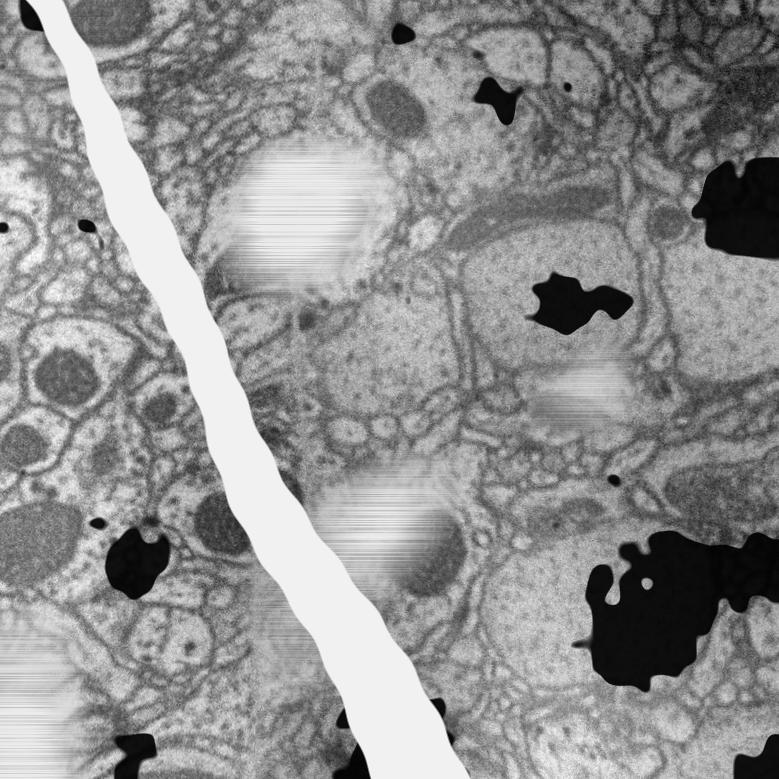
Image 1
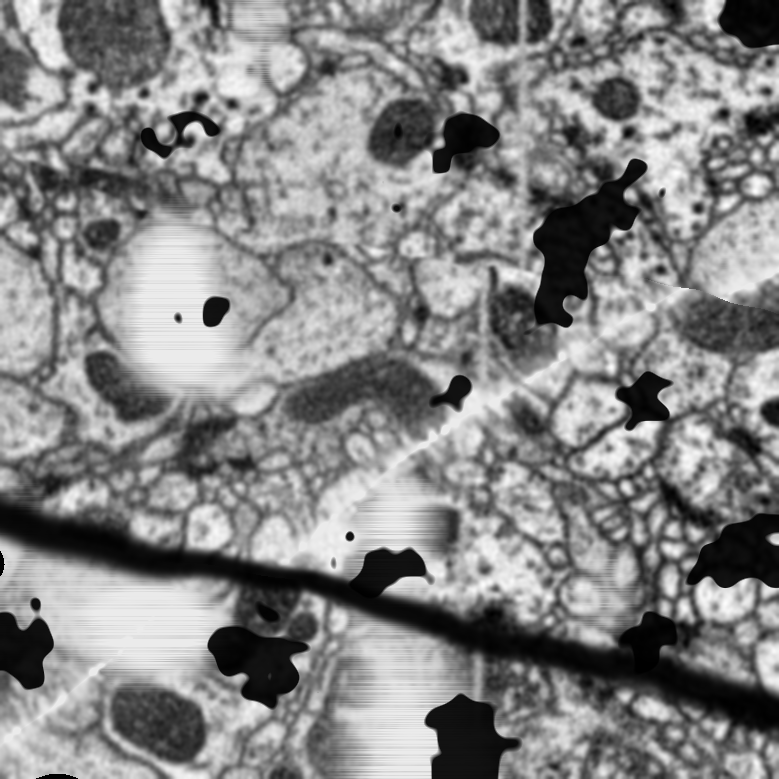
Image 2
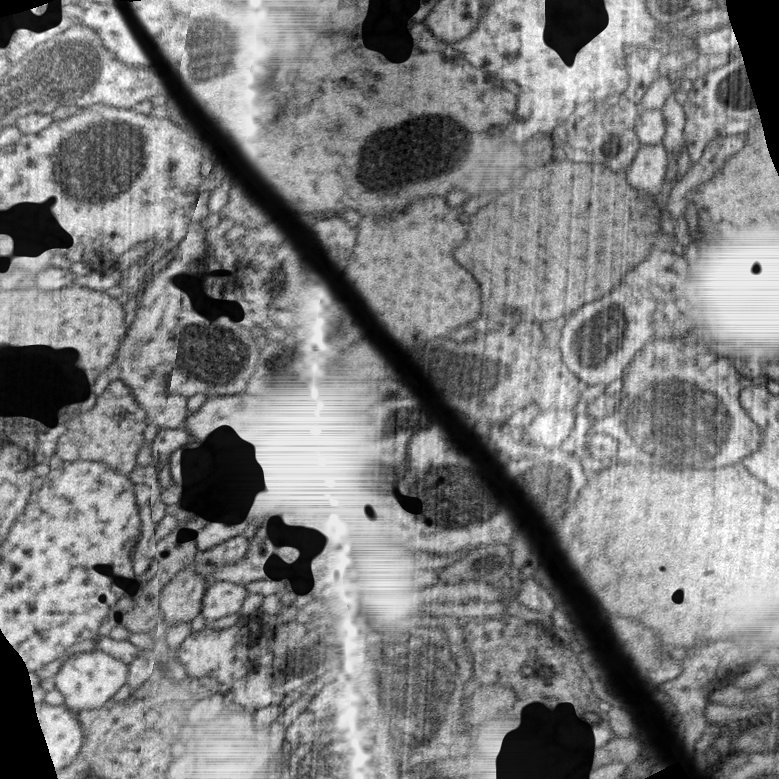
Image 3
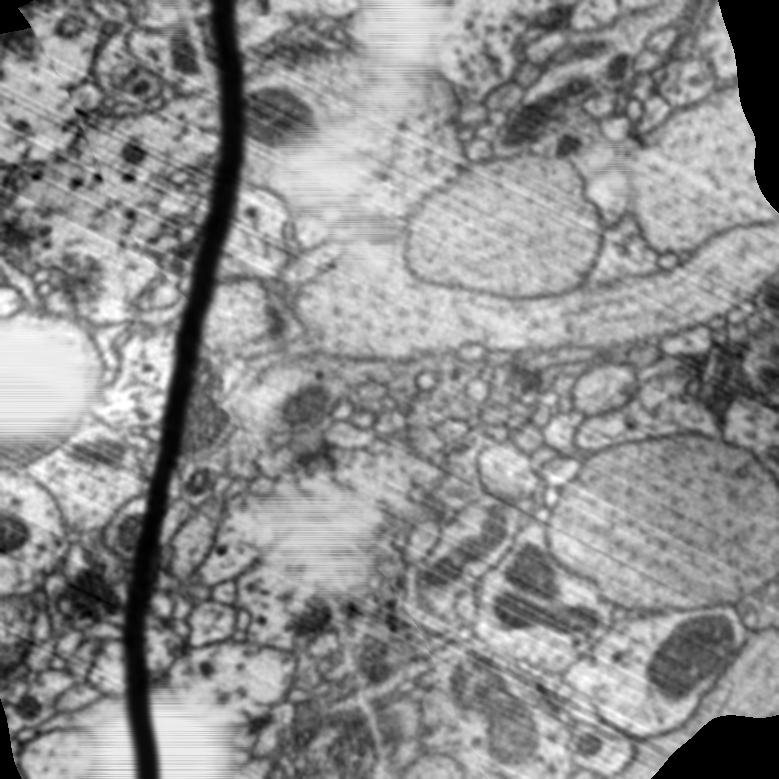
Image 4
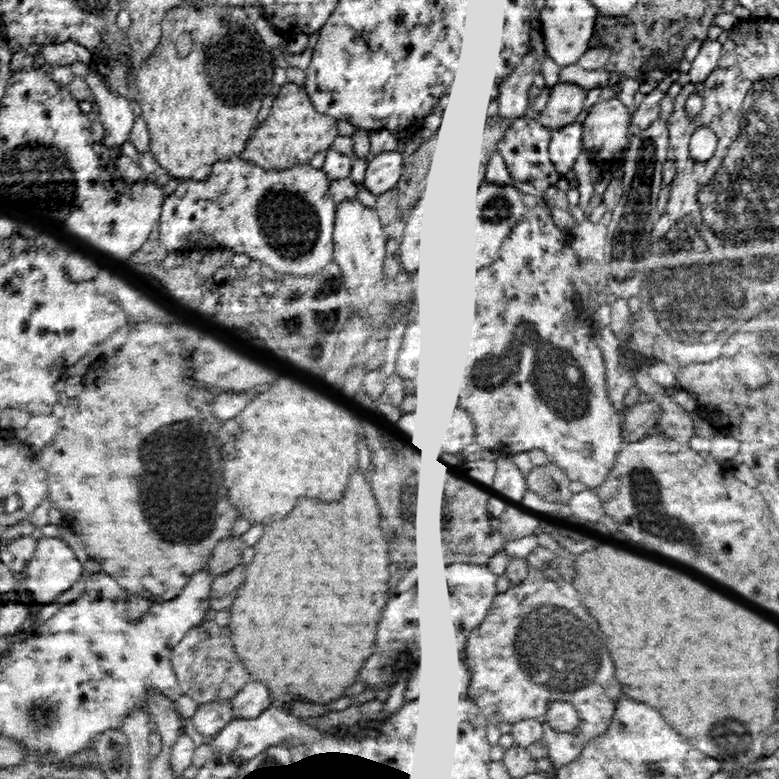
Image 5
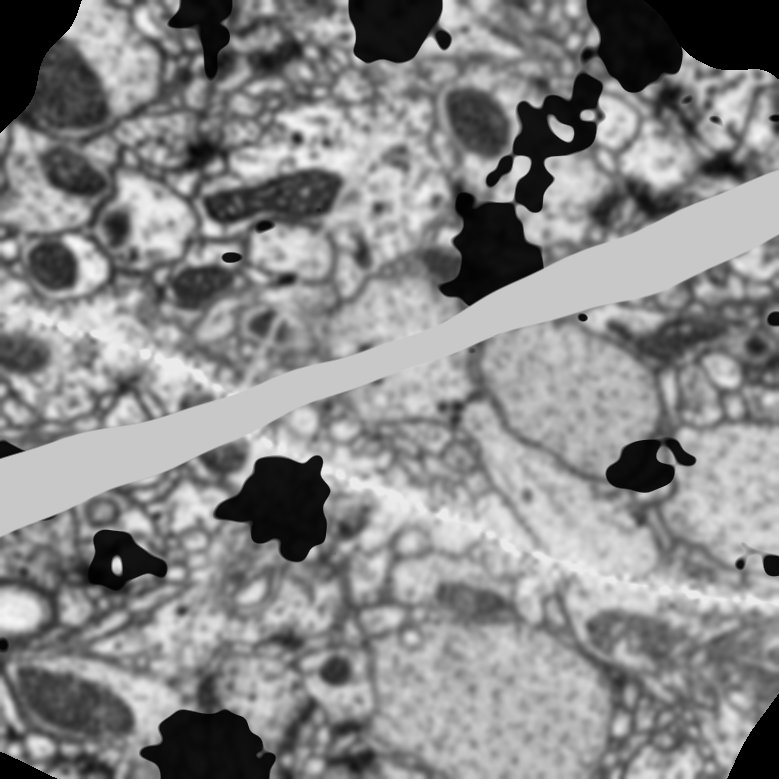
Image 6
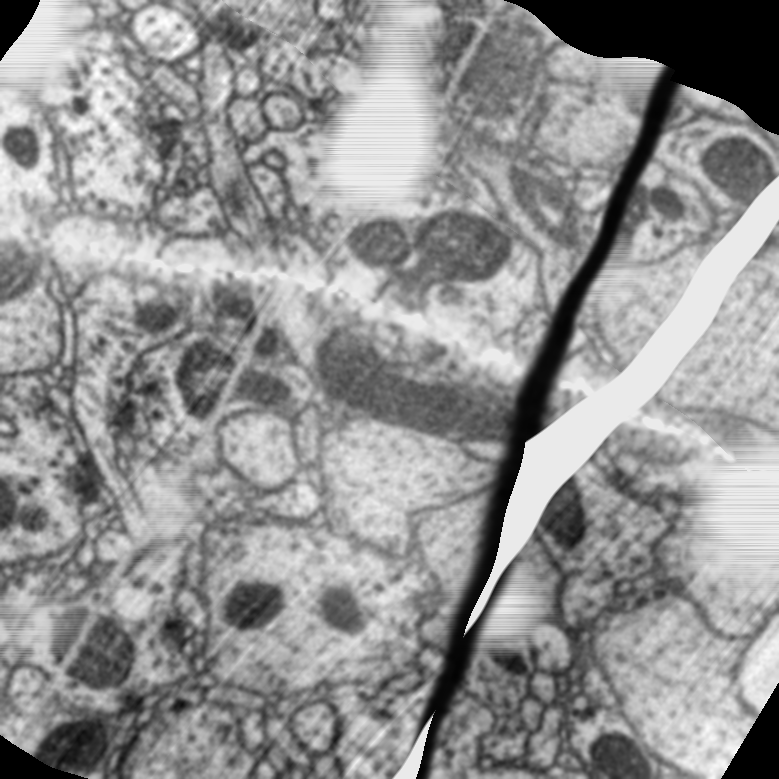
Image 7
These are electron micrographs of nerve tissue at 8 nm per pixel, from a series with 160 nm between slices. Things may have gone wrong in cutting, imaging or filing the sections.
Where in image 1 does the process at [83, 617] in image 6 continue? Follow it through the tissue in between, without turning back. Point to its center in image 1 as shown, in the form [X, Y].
[85, 651]

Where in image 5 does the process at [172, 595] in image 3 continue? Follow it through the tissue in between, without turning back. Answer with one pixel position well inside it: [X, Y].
[565, 104]

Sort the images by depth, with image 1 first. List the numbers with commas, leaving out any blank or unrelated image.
1, 6, 4, 2, 7, 3, 5

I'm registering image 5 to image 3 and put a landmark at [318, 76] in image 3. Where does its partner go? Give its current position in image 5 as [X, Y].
[61, 427]

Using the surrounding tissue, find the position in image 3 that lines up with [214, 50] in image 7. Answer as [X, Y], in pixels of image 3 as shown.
[131, 669]

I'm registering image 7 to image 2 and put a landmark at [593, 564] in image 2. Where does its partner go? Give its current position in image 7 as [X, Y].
[254, 132]

